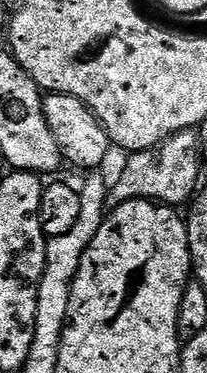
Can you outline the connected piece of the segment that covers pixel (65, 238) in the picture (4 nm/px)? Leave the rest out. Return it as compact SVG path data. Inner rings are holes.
M88 184L79 189L80 213L78 222L66 234L51 237L47 241L47 256L45 258L44 273L38 286L38 298L36 299L36 313L34 322L37 326L44 324L63 325L65 317L68 316L68 295L72 289L72 279L80 269L80 260L88 248L88 243L96 236L100 223L104 221L106 207L106 188L100 184Z

